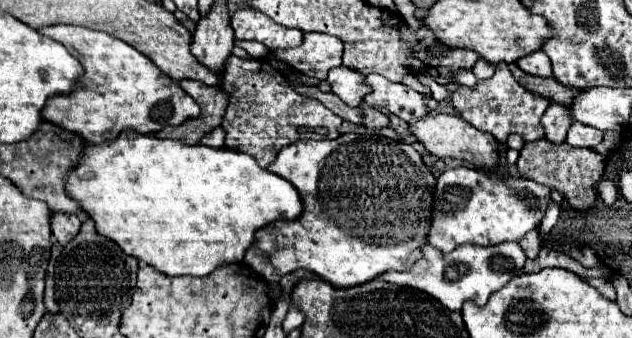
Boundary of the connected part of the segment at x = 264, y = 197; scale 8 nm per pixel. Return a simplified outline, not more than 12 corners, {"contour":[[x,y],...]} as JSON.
{"contour":[[135,130],[65,190],[167,276],[241,262],[303,212],[243,152]]}

